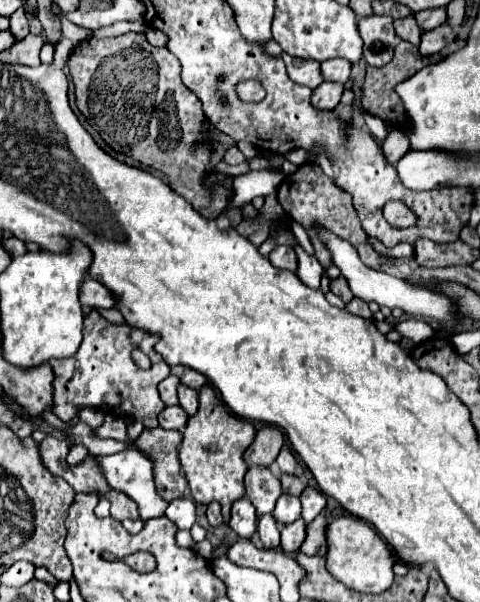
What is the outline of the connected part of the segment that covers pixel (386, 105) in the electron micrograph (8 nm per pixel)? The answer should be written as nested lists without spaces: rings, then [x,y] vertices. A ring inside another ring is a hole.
[[[400,41],[398,47],[396,47],[396,53],[394,53],[394,59],[392,59],[388,65],[384,65],[384,67],[368,67],[368,69],[366,69],[366,77],[364,77],[364,83],[362,83],[362,109],[364,109],[366,113],[370,113],[370,115],[380,117],[384,123],[392,125],[394,129],[406,131],[406,129],[410,127],[410,121],[408,121],[408,117],[406,117],[404,105],[402,105],[400,97],[396,95],[394,87],[396,87],[398,83],[406,81],[408,77],[412,77],[412,75],[414,75],[416,71],[420,71],[422,67],[426,67],[426,65],[430,65],[430,63],[434,63],[434,61],[444,59],[446,55],[450,55],[452,51],[456,51],[458,47],[462,47],[462,43],[464,43],[464,41],[460,41],[460,43],[456,41],[456,45],[444,49],[444,51],[442,51],[440,55],[436,55],[436,57],[424,57],[424,55],[420,55],[418,47],[410,45],[408,41]],[[404,117],[406,117],[406,123],[404,123]]]

